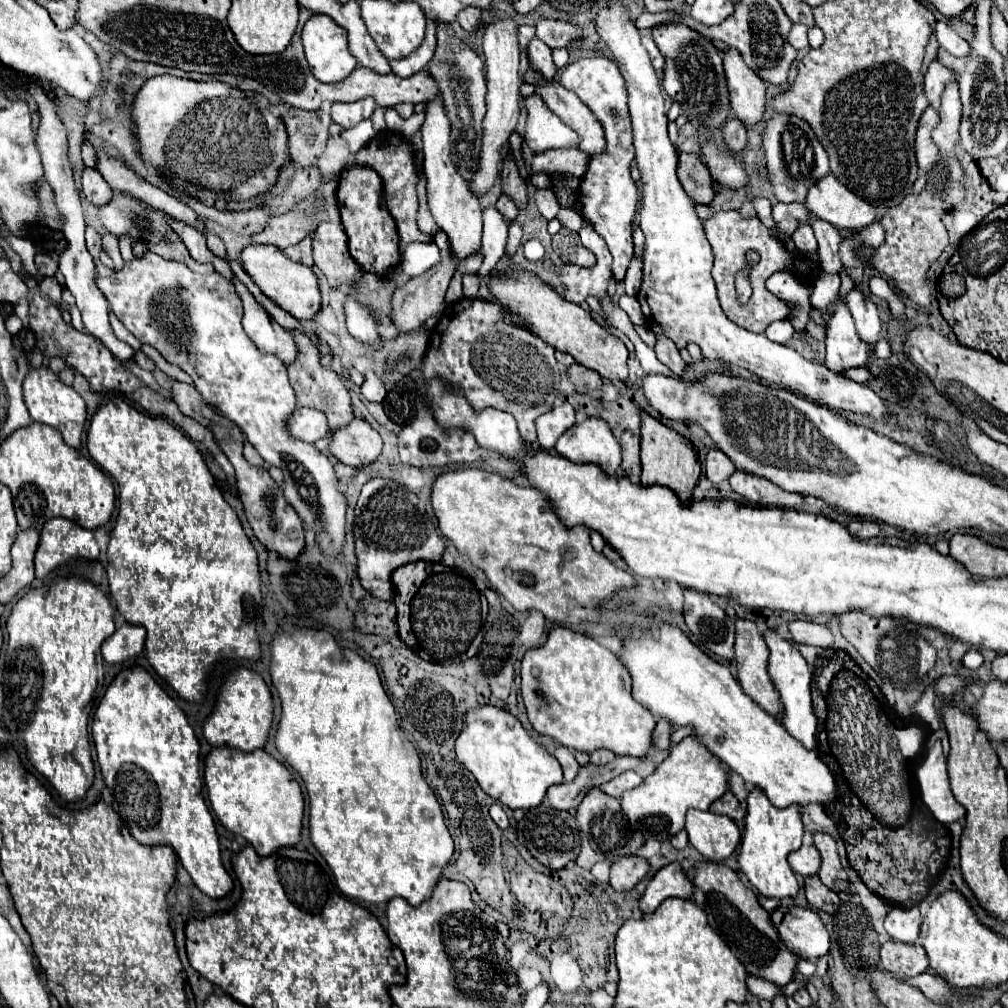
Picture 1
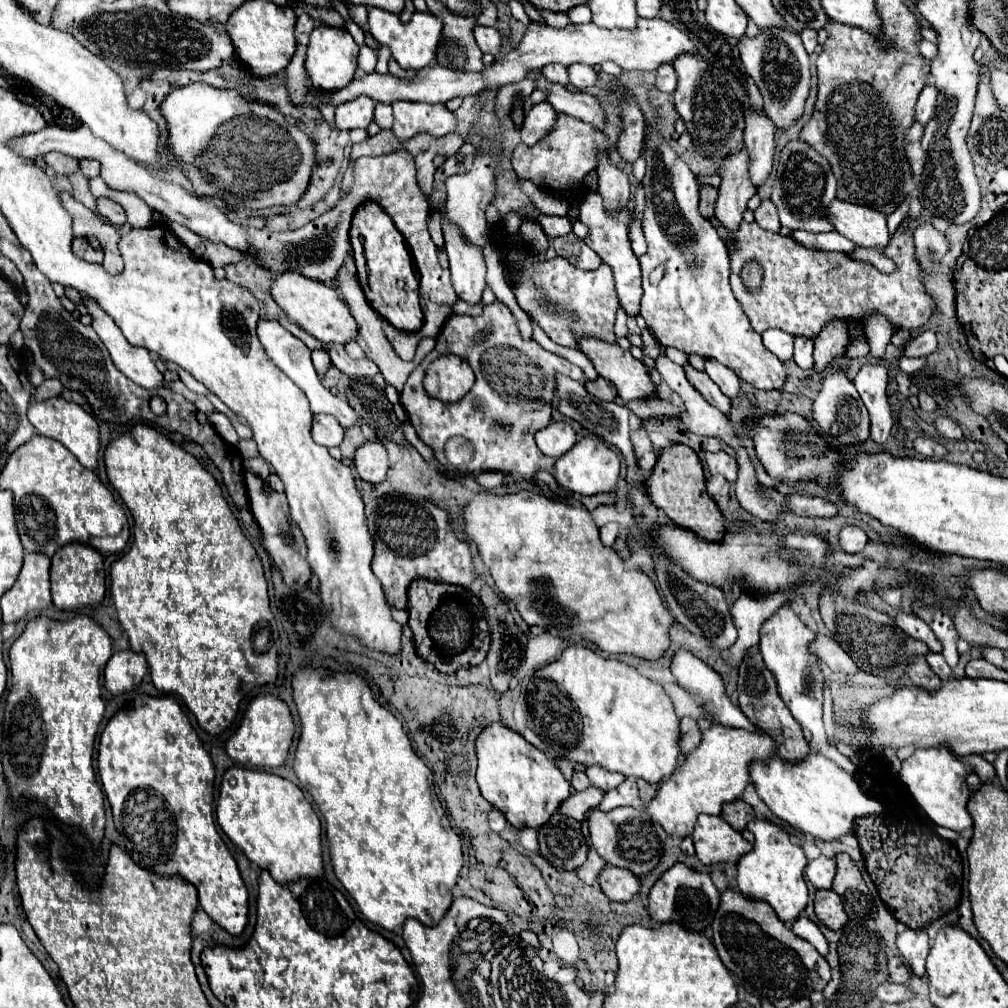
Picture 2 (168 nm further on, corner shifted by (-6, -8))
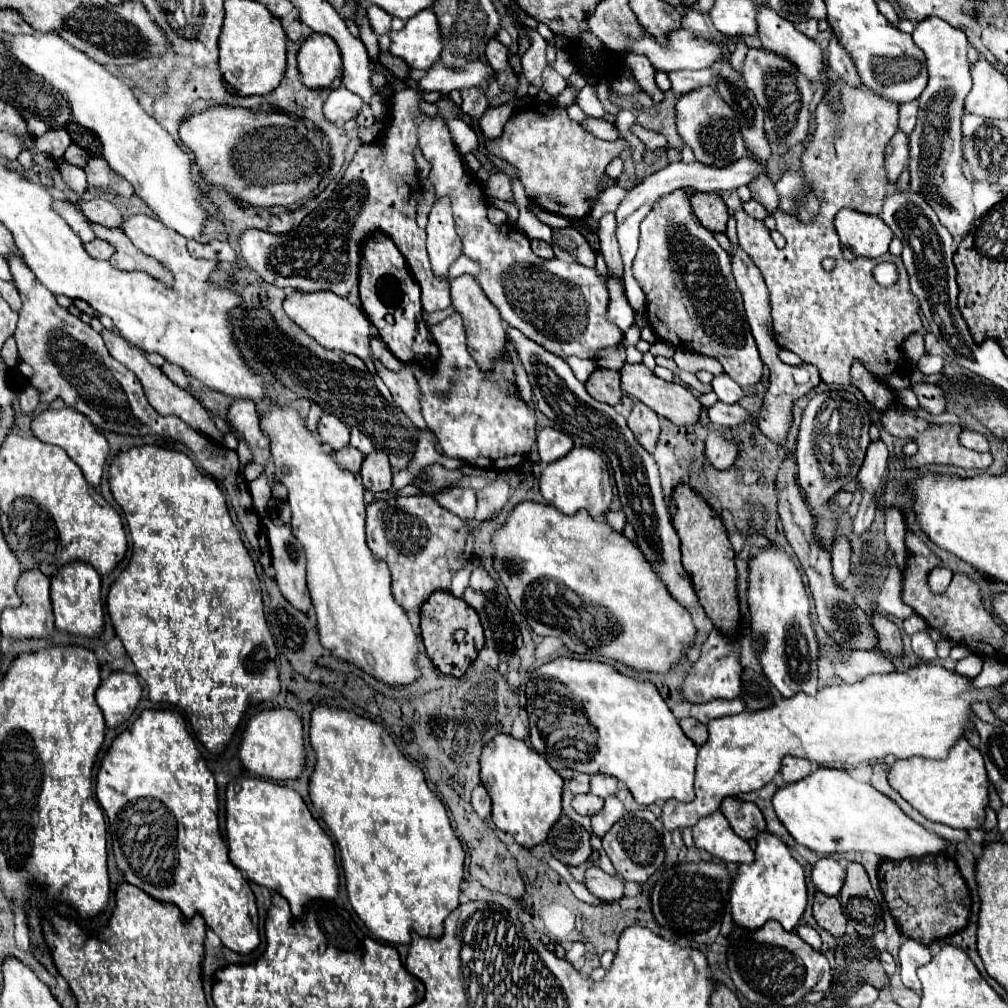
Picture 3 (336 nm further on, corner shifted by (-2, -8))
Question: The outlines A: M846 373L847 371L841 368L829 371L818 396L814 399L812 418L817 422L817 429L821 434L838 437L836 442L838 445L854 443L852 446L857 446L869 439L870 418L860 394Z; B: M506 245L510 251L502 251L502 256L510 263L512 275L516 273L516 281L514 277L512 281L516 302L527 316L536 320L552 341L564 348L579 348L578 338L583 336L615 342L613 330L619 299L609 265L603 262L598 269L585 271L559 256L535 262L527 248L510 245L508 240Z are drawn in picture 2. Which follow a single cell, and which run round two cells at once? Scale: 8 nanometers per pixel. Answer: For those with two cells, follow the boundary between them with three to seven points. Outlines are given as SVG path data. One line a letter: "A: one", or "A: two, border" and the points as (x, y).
A: one
B: one

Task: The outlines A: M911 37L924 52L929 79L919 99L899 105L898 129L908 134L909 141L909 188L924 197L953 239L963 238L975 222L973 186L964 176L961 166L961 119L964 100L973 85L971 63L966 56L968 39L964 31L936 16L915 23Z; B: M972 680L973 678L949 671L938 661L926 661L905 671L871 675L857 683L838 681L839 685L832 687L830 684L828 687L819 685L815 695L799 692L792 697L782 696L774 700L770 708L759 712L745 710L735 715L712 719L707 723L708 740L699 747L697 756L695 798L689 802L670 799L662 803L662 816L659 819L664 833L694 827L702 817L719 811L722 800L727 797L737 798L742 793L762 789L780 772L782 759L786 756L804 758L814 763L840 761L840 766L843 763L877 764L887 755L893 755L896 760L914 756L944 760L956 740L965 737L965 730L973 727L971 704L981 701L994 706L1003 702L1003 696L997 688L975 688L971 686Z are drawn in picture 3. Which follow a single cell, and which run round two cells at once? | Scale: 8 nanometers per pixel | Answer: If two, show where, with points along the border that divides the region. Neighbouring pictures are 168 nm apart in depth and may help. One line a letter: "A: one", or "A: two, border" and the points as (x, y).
A: two, border (917, 99), (918, 111), (915, 124), (908, 134)
B: one

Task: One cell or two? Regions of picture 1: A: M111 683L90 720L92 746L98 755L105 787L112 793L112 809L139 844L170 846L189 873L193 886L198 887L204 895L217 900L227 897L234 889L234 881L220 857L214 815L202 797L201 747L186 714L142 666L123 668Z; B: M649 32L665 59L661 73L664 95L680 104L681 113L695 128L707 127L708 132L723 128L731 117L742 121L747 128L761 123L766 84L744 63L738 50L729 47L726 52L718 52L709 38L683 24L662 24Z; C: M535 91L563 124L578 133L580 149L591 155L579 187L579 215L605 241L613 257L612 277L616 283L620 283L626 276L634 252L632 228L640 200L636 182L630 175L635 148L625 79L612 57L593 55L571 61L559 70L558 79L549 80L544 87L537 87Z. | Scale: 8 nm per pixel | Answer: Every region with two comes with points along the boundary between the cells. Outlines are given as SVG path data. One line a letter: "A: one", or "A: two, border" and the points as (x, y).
A: one
B: two, border (721, 52), (726, 84), (732, 116)
C: two, border (557, 81), (570, 89), (601, 124), (605, 139), (605, 149), (597, 155), (591, 156)

